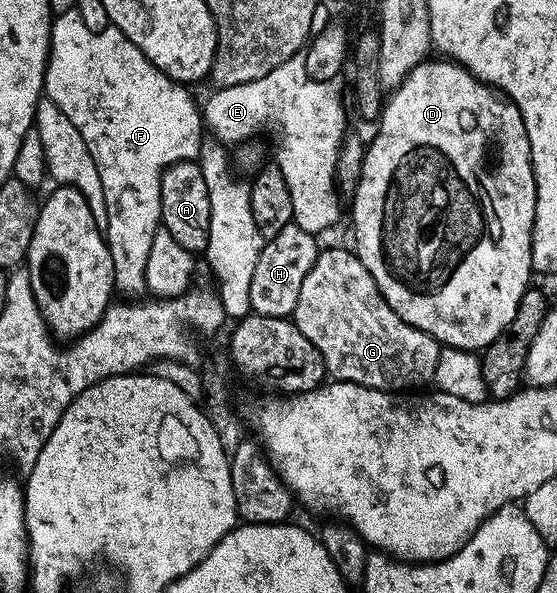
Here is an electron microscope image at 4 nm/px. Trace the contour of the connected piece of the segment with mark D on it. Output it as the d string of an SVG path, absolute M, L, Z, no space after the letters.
M433 57L421 63L415 69L411 69L409 76L384 100L381 117L376 127L377 136L371 141L368 140L361 176L357 182L357 188L351 193L351 199L353 199L353 239L357 242L355 253L361 258L363 265L367 265L367 273L371 273L371 277L375 277L375 285L379 285L379 293L383 293L387 305L391 305L391 309L395 309L395 313L399 313L399 317L403 317L403 321L407 321L407 325L427 333L432 339L446 347L461 347L463 350L471 352L484 349L489 346L491 341L495 341L495 337L499 337L499 333L503 333L503 329L507 329L507 325L511 325L511 321L515 317L515 309L519 309L519 301L523 297L523 293L529 290L531 286L529 275L534 274L533 262L531 261L531 241L533 240L533 226L535 225L537 186L535 185L535 173L531 165L531 145L527 141L523 117L519 113L519 109L513 104L512 99L502 95L500 91L490 87L488 83L482 83L480 79L476 79L465 67L461 67L458 63L444 57Z

